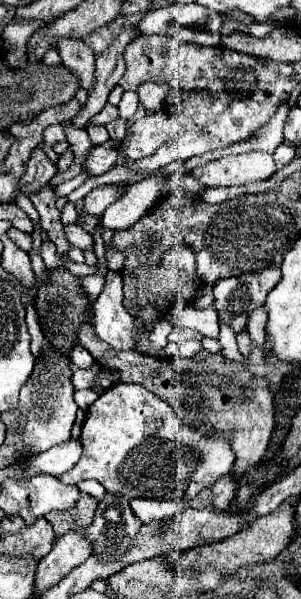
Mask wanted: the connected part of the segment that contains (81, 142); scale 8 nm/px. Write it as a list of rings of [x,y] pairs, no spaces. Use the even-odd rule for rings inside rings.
[[[69,125],[69,127],[65,129],[65,133],[67,133],[67,141],[71,143],[71,149],[73,149],[75,159],[73,159],[73,165],[71,165],[65,173],[55,175],[55,177],[51,179],[51,185],[53,185],[53,187],[59,185],[59,183],[65,183],[65,181],[69,181],[69,179],[73,179],[75,175],[79,175],[79,173],[83,171],[83,165],[85,165],[85,161],[87,161],[87,157],[89,157],[89,153],[91,153],[91,149],[93,149],[93,143],[91,143],[89,133],[87,133],[85,129],[77,129],[77,127]]]

